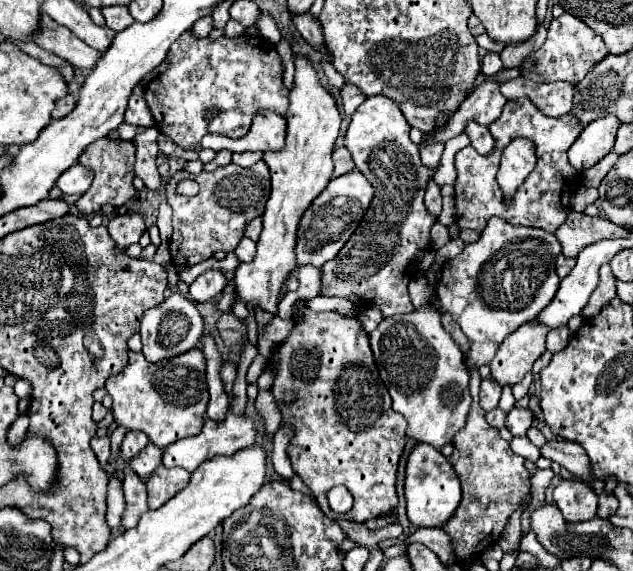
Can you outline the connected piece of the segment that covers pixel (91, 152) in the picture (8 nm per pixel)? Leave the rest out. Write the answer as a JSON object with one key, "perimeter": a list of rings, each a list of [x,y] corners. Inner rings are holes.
{"perimeter":[[[101,138],[101,140],[97,140],[97,142],[93,142],[93,144],[89,144],[85,148],[85,152],[77,160],[77,164],[89,168],[95,174],[91,188],[73,204],[79,214],[89,216],[89,214],[97,214],[103,204],[123,206],[123,204],[135,200],[137,190],[133,186],[133,178],[135,178],[135,170],[133,170],[133,164],[135,164],[135,144],[133,144],[133,140],[113,142],[109,138]]]}

